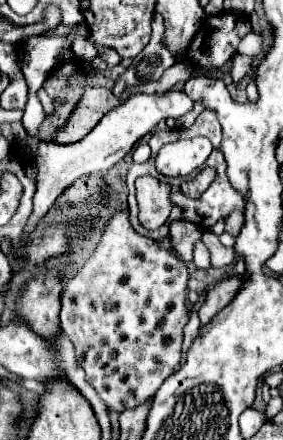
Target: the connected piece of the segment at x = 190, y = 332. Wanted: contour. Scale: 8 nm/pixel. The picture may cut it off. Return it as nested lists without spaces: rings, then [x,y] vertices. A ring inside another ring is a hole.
[[[191,310],[189,322],[187,322],[187,326],[185,326],[185,340],[183,340],[183,360],[181,360],[181,364],[185,362],[185,352],[187,352],[189,344],[191,344],[191,340],[197,336],[197,332],[199,332],[199,316],[197,316],[197,310]]]

